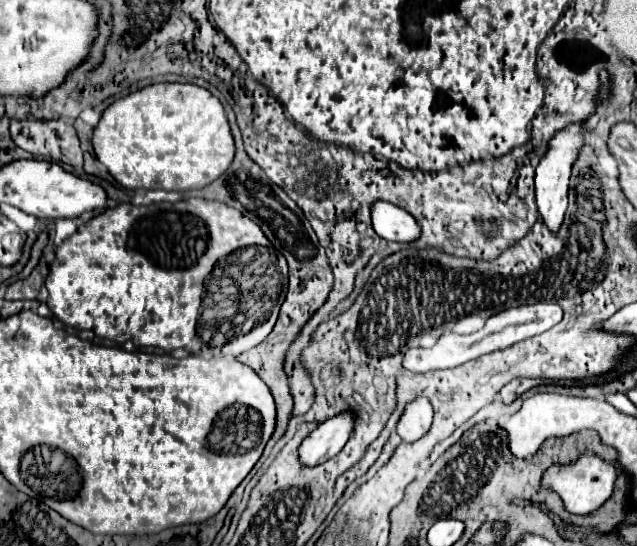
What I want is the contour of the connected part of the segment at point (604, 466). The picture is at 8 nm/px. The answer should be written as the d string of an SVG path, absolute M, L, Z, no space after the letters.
M582 455L572 465L550 467L546 471L546 475L544 475L544 487L554 489L562 497L566 509L570 513L576 513L576 515L586 515L586 513L596 511L612 495L614 481L616 481L616 469L614 469L614 465L602 461L596 455Z

